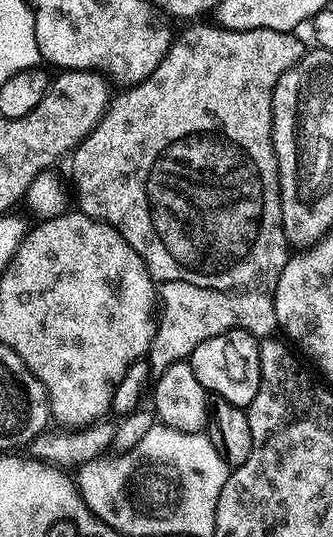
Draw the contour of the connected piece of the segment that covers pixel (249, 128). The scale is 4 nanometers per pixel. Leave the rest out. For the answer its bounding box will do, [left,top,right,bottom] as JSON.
[70,22,306,377]

